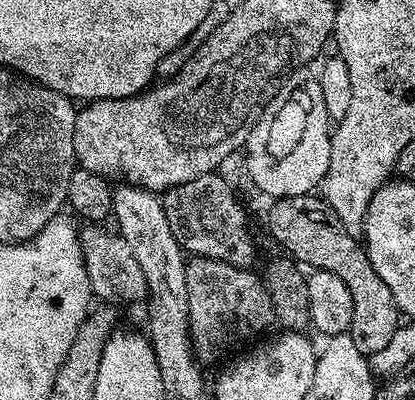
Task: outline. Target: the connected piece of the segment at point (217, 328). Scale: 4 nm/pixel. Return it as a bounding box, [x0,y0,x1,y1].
[186,257,274,364]

